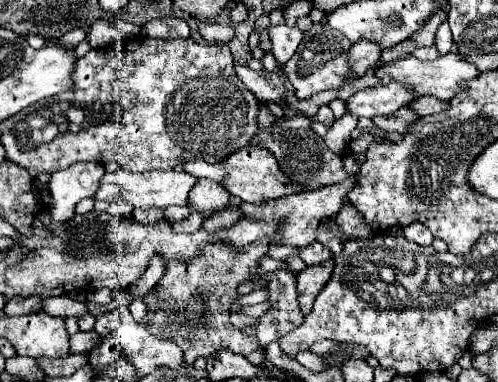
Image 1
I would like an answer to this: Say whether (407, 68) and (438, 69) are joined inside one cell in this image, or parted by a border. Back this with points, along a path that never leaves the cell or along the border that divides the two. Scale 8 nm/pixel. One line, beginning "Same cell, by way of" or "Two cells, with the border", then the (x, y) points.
Same cell, by way of (423, 68)

